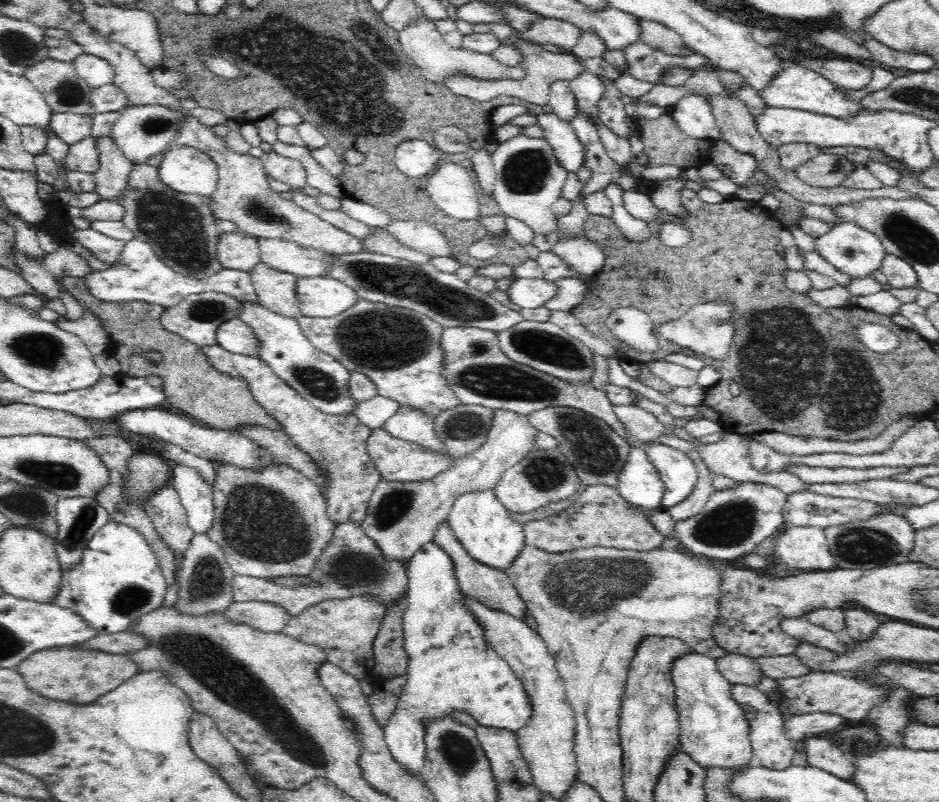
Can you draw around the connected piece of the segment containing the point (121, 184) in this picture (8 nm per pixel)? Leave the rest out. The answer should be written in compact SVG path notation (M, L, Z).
M111 136L96 139L100 166L94 173L95 191L102 201L117 201L124 192L128 178L135 165L121 152Z

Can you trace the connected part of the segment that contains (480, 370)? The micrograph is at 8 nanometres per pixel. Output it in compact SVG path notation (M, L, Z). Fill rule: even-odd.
M475 326L443 327L439 344L444 351L444 378L462 404L478 404L494 410L510 410L526 416L542 408L574 407L604 420L631 446L642 449L648 446L646 441L634 439L626 431L605 391L596 389L590 380L586 384L572 384L525 364L513 362L501 351L494 330Z

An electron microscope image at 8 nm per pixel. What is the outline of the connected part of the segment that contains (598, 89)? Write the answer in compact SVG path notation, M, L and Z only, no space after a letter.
M585 70L578 78L570 80L570 90L576 97L578 112L587 114L590 123L594 123L597 128L600 128L602 121L600 121L599 102L606 92L604 79Z

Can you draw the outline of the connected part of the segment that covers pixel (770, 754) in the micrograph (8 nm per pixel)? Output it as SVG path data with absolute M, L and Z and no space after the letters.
M733 684L732 696L734 700L747 713L750 726L750 740L753 754L760 758L761 766L771 768L772 770L784 770L792 765L793 754L798 750L795 744L787 735L784 729L786 717L783 716L771 701L756 686L748 686L746 684Z

